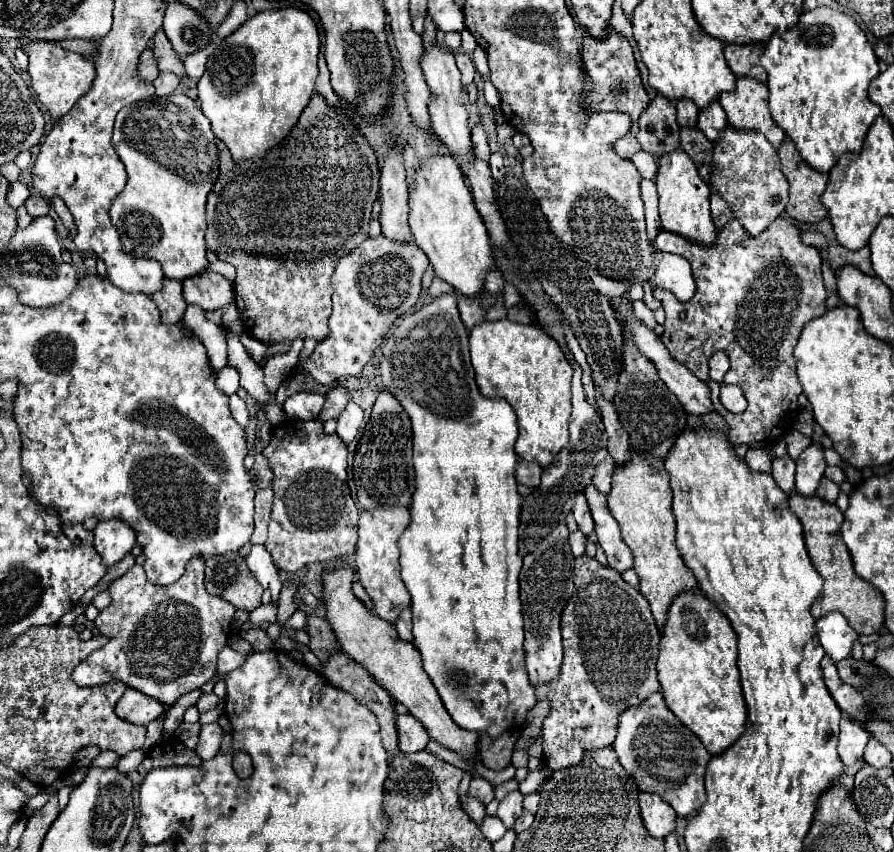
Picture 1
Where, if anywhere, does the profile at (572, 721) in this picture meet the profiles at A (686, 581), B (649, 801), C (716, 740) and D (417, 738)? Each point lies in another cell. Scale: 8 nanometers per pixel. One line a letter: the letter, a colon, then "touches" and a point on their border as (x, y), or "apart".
A: touches (649, 608)
B: apart
C: touches (657, 660)
D: apart

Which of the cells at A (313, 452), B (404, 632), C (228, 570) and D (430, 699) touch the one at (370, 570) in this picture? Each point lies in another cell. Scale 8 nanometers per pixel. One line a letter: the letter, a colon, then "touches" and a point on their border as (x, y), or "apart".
A: touches (356, 533)
B: touches (399, 613)
C: apart
D: touches (382, 619)

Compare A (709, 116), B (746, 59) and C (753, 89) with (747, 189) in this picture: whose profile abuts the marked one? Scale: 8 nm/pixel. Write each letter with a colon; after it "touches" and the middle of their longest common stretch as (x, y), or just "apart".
A: touches (719, 132)
B: apart
C: touches (755, 131)

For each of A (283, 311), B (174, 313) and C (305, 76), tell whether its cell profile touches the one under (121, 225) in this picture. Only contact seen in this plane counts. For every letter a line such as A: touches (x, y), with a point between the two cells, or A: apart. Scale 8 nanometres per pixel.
A: touches (208, 193)
B: touches (173, 279)
C: touches (207, 119)

